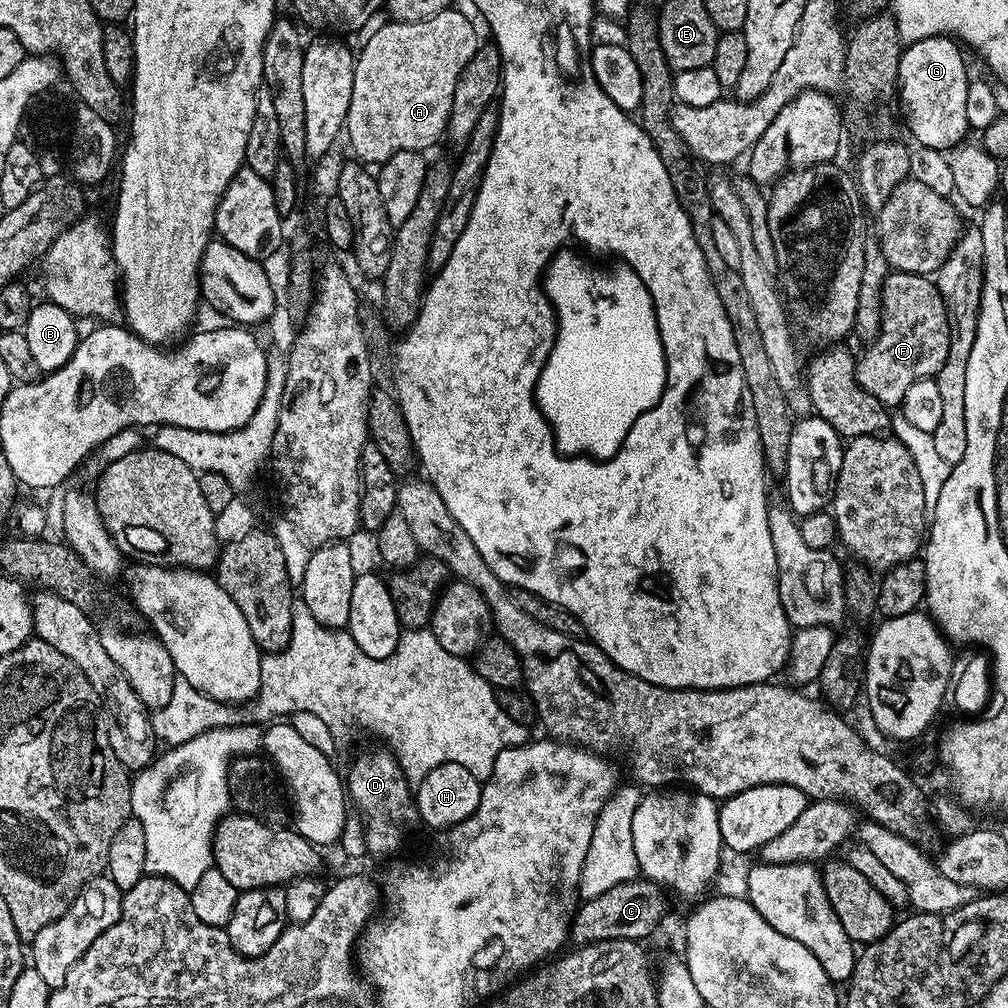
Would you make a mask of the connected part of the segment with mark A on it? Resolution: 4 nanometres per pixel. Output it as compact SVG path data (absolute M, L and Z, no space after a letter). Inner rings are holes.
M457 10L439 12L425 20L415 20L414 22L387 22L364 44L364 49L359 49L356 58L356 69L354 70L354 90L350 94L350 110L348 111L348 122L346 125L346 140L352 143L352 148L357 152L359 159L368 166L379 166L385 160L389 160L394 154L402 150L423 153L424 148L428 148L439 136L445 135L448 127L448 115L450 114L450 102L454 102L454 86L458 86L458 74L462 74L462 66L470 62L470 58L476 53L478 39L476 40L476 28Z

